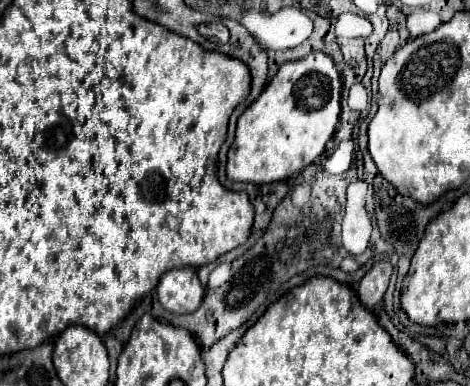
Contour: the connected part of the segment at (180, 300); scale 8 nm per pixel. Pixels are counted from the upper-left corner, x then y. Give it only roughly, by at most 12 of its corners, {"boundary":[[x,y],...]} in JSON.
{"boundary":[[194,267],[170,269],[156,287],[170,313],[192,313],[204,299]]}

